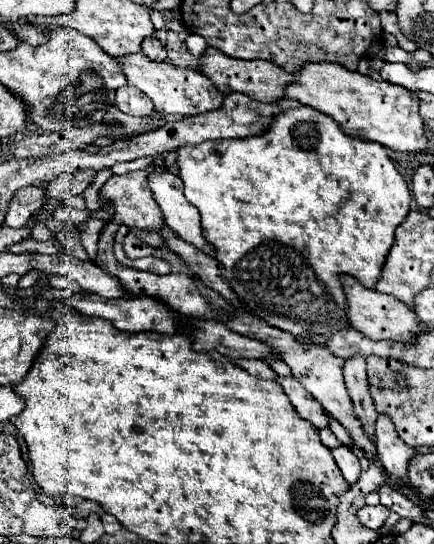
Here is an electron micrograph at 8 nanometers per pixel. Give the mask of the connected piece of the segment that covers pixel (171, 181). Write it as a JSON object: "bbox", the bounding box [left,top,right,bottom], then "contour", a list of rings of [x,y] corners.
{"bbox":[148,166,212,254],"contour":[[[156,166],[156,172],[148,176],[148,184],[164,214],[164,222],[182,240],[190,242],[192,246],[196,246],[206,254],[212,254],[212,246],[204,242],[204,236],[200,230],[200,214],[196,214],[196,208],[184,198],[184,192],[182,192],[184,188],[180,178]]]}

